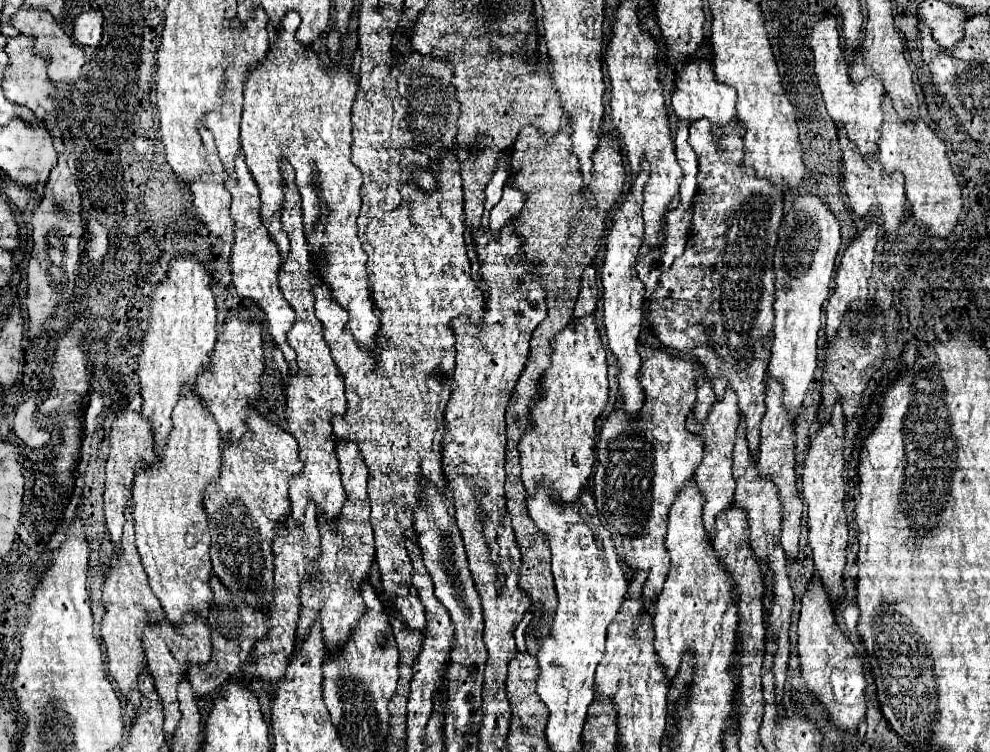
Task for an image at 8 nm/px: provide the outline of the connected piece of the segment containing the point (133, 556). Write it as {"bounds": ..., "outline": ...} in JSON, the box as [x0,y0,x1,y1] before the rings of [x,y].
{"bounds":[100,509,164,707],"outline":[[[132,509],[124,511],[126,515],[126,525],[124,525],[124,535],[122,535],[122,553],[116,553],[116,561],[108,567],[106,571],[106,581],[102,589],[102,603],[104,603],[104,617],[102,617],[102,627],[100,627],[100,637],[106,645],[108,651],[108,667],[112,677],[116,679],[120,691],[124,693],[126,701],[138,707],[140,703],[140,691],[138,691],[138,675],[146,663],[144,649],[142,649],[142,631],[144,631],[144,621],[146,615],[150,613],[154,619],[162,619],[164,611],[152,593],[148,585],[148,575],[140,563],[138,549],[134,545],[134,517]]]}

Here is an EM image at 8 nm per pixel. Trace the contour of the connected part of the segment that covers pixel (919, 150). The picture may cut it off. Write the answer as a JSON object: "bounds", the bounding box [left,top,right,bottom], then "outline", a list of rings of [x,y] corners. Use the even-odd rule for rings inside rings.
{"bounds":[878,93,962,237],"outline":[[[884,93],[882,97],[882,111],[884,123],[880,127],[880,141],[878,141],[878,157],[884,169],[900,171],[906,179],[906,197],[912,205],[914,217],[928,227],[930,233],[938,237],[946,237],[956,219],[962,211],[962,197],[960,197],[960,183],[952,171],[946,143],[924,123],[922,119],[902,121],[892,107],[890,97]]]}

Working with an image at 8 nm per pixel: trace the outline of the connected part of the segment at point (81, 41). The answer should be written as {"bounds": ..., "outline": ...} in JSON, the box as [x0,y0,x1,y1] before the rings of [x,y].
{"bounds":[74,11,102,45],"outline":[[[84,11],[74,19],[74,39],[78,45],[98,45],[102,33],[102,17]]]}

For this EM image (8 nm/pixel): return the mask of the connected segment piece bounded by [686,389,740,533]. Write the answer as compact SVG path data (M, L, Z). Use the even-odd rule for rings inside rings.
M726 389L726 395L722 399L718 399L706 421L700 423L694 419L694 413L690 413L690 417L686 419L686 429L692 433L698 433L704 441L704 457L694 473L694 481L698 483L700 491L706 497L706 505L704 505L704 527L708 533L714 533L714 519L720 511L724 511L730 501L732 501L732 493L736 487L736 481L732 477L732 447L734 447L734 439L736 439L736 427L740 423L740 413L738 413L738 401L736 401L736 393L732 389Z

